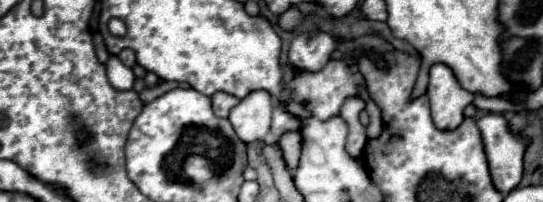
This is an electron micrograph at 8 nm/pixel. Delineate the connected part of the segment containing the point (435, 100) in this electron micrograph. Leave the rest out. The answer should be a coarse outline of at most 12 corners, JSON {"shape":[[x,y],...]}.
{"shape":[[431,67],[427,97],[441,131],[463,123],[473,101],[453,71]]}

